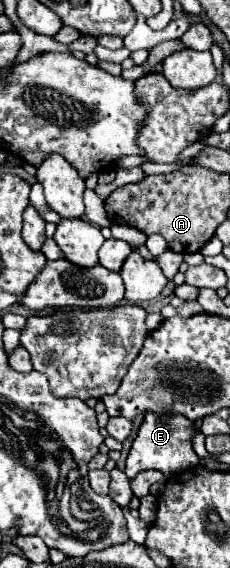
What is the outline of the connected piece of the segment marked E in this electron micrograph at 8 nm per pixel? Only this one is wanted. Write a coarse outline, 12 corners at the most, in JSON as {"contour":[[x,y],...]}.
{"contour":[[144,413],[124,473],[166,477],[200,463],[182,413]]}

